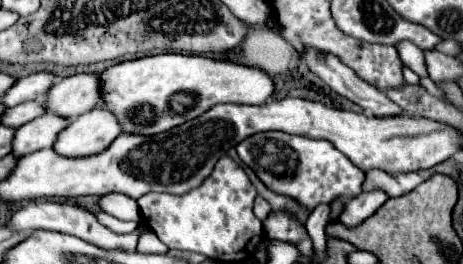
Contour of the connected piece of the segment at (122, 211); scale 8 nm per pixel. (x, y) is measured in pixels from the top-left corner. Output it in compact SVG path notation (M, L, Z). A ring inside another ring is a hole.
M107 194L107 196L101 196L97 200L97 206L115 216L115 218L121 218L121 220L135 220L139 223L142 221L142 216L139 214L139 208L137 208L137 202L129 196L123 196L123 194Z

